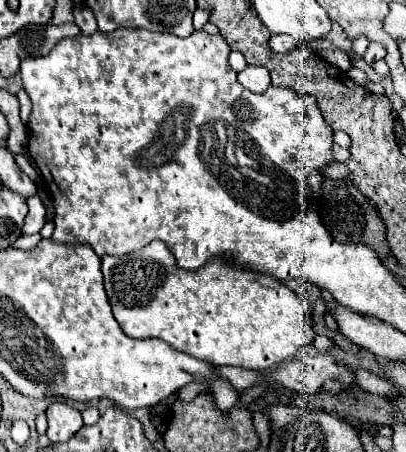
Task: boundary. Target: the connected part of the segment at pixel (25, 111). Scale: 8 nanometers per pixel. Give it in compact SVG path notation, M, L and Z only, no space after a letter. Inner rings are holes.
M23 89L18 92L17 98L20 103L20 117L22 119L22 122L27 125L32 111L32 102Z

